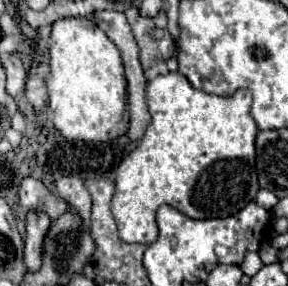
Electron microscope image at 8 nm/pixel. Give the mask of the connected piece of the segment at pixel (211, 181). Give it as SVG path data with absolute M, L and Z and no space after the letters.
M167 73L149 81L147 105L151 123L137 147L119 163L111 201L119 237L125 243L151 245L157 239L155 211L161 205L169 205L191 219L213 219L231 217L255 199L259 191L255 173L255 135L259 129L251 117L251 93L247 89L239 89L231 97L217 97L195 89L181 73Z

